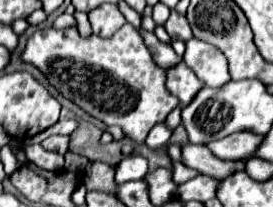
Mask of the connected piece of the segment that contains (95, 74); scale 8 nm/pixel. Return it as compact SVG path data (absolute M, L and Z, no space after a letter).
M125 23L119 31L115 31L115 35L111 35L107 39L97 37L97 35L81 37L77 27L37 29L27 39L27 45L21 53L21 59L25 63L35 65L65 99L73 101L83 111L87 111L89 115L97 117L99 121L103 121L107 125L119 125L125 131L125 135L129 139L133 139L135 143L143 143L147 133L151 131L151 127L155 123L165 121L169 111L179 105L177 99L165 87L165 69L157 67L157 63L153 61L149 49L145 47L141 35L129 23Z

